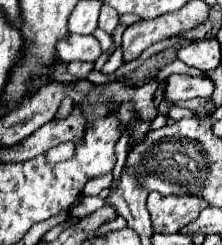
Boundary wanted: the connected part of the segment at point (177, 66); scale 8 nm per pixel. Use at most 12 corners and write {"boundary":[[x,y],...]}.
{"boundary":[[176,59],[159,71],[156,78],[164,83],[172,74],[204,77],[204,72]]}

